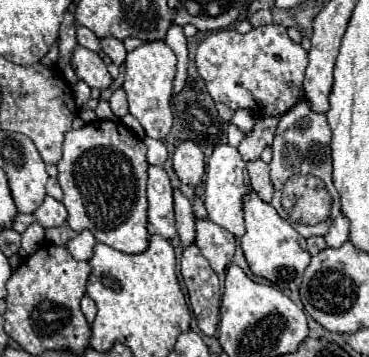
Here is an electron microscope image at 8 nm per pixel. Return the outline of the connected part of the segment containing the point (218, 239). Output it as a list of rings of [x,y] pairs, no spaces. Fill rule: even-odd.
[[[197,219],[195,245],[201,249],[201,255],[211,263],[215,273],[223,273],[235,253],[235,237],[209,219]]]

